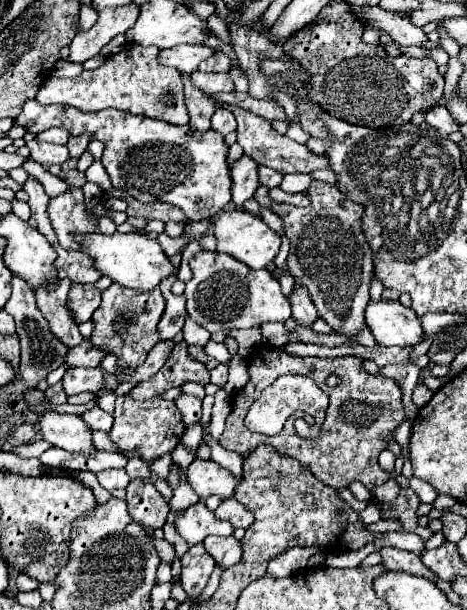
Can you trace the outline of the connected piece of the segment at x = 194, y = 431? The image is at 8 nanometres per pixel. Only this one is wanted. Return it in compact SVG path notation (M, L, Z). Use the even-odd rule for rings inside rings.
M197 423L194 426L188 427L180 442L196 452L196 449L199 447L202 441L202 428L203 427L201 423Z

